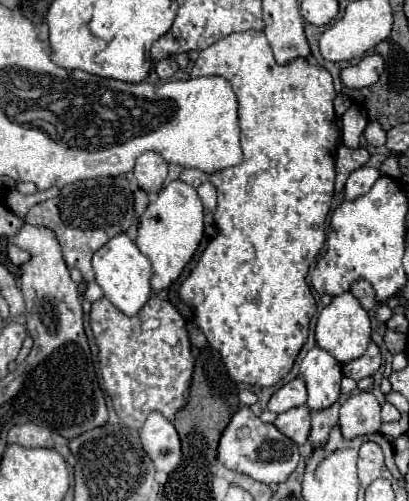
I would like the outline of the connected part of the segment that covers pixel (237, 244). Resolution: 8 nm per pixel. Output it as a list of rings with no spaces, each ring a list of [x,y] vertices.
[[[245,31],[245,33],[233,33],[217,43],[213,43],[211,47],[203,49],[199,53],[199,59],[195,61],[193,69],[191,69],[191,77],[203,77],[203,75],[221,75],[225,79],[231,81],[233,91],[239,99],[239,125],[241,125],[241,149],[245,155],[245,161],[237,167],[229,167],[229,169],[221,169],[217,173],[205,175],[205,171],[199,169],[183,169],[181,173],[181,181],[211,181],[217,187],[219,193],[219,201],[217,201],[217,209],[215,209],[215,225],[219,229],[217,237],[209,241],[207,249],[203,251],[197,267],[191,271],[191,275],[181,283],[179,287],[179,297],[193,309],[193,321],[195,325],[203,331],[203,335],[207,337],[207,341],[211,343],[213,349],[217,349],[223,357],[223,363],[227,367],[229,377],[235,383],[247,383],[253,387],[271,387],[275,383],[279,383],[285,375],[289,375],[301,347],[307,341],[309,335],[309,321],[315,315],[315,299],[305,283],[309,265],[315,261],[315,257],[319,255],[319,251],[325,245],[325,219],[333,201],[333,185],[335,185],[335,151],[337,151],[337,125],[335,125],[336,114],[333,111],[333,99],[335,99],[335,89],[333,89],[333,79],[329,75],[327,69],[323,67],[311,65],[305,59],[297,59],[289,65],[277,65],[271,53],[271,47],[265,39],[265,35],[261,31]]]

